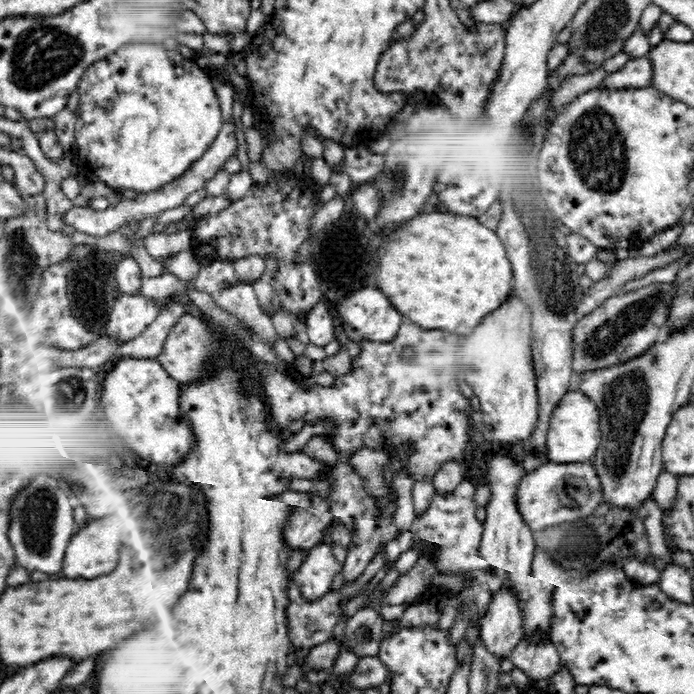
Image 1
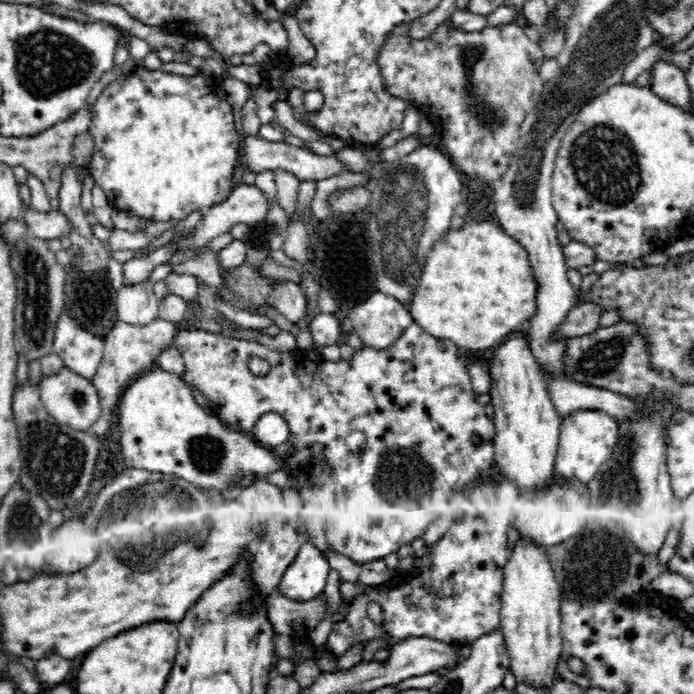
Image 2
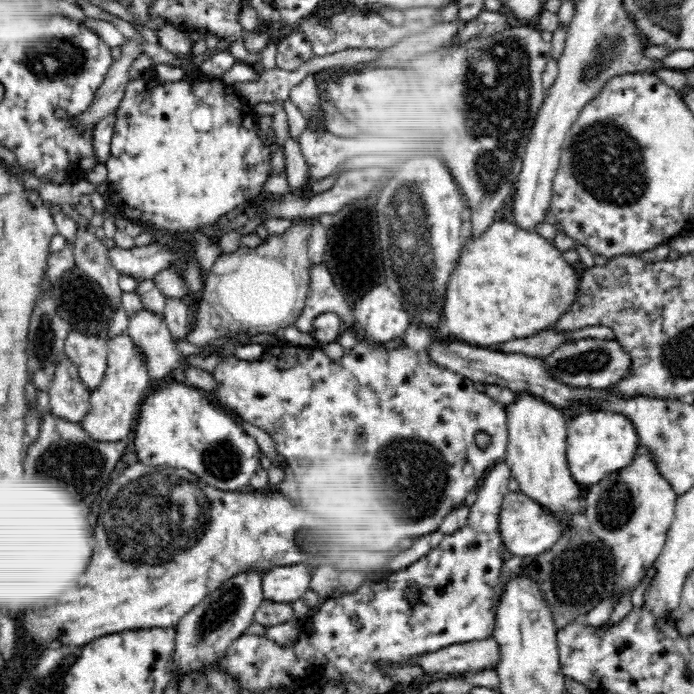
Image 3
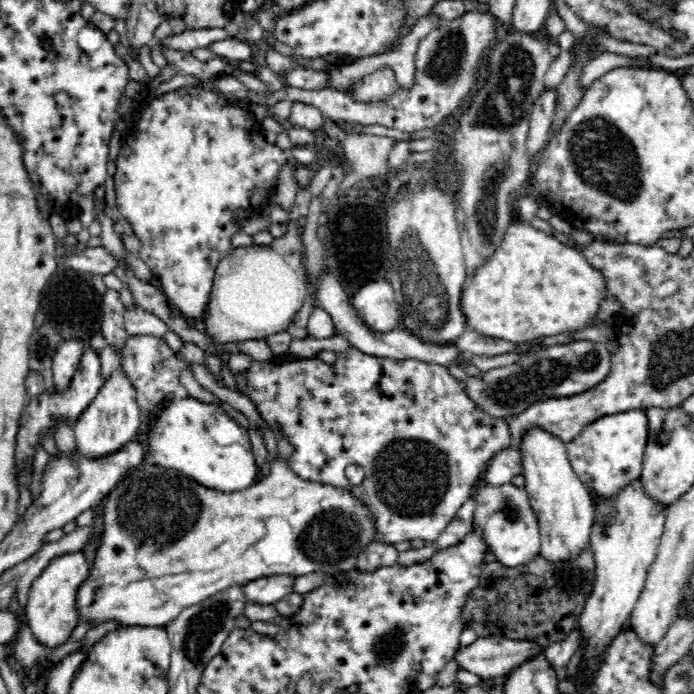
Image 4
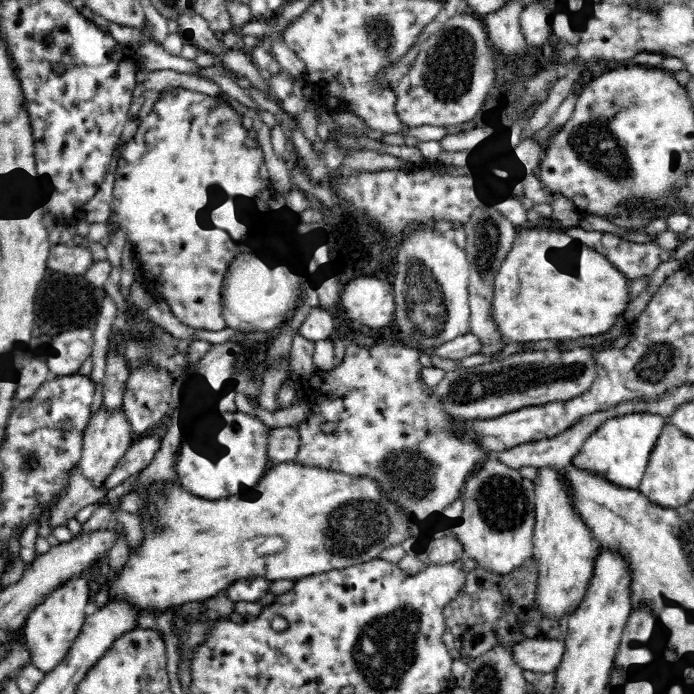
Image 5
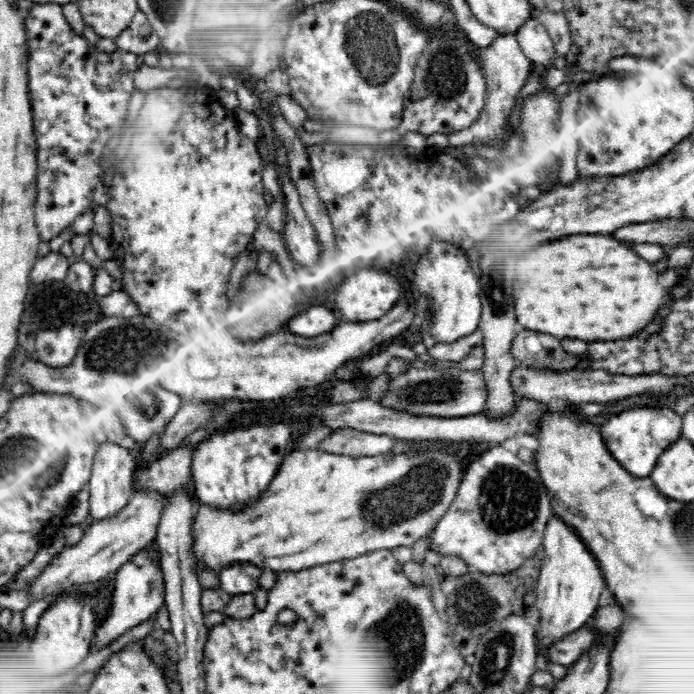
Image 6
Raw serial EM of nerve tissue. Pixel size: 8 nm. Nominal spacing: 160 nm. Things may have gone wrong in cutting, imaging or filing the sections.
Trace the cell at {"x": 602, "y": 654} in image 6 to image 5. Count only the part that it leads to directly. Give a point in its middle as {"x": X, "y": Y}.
{"x": 593, "y": 633}

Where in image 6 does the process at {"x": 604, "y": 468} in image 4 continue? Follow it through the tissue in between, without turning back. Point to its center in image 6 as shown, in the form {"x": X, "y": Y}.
{"x": 636, "y": 438}

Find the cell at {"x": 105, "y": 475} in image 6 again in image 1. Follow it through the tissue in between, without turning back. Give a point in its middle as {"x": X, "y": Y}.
{"x": 133, "y": 312}

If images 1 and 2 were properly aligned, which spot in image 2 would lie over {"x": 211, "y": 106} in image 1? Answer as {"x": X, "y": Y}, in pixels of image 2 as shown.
{"x": 221, "y": 116}

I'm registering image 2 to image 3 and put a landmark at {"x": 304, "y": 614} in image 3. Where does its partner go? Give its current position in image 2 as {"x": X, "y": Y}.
{"x": 310, "y": 614}

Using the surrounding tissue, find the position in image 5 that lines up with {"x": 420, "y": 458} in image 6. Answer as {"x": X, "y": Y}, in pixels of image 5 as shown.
{"x": 413, "y": 463}

